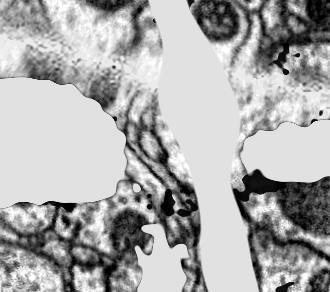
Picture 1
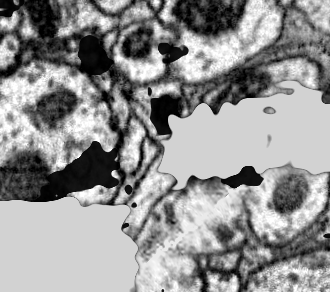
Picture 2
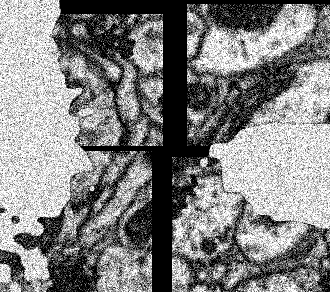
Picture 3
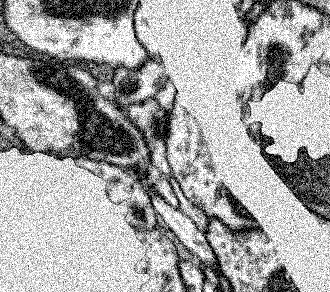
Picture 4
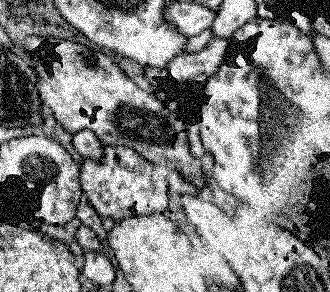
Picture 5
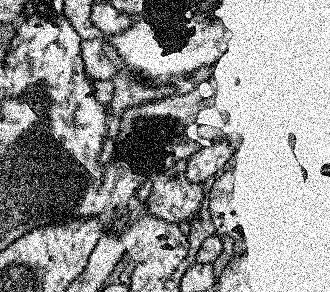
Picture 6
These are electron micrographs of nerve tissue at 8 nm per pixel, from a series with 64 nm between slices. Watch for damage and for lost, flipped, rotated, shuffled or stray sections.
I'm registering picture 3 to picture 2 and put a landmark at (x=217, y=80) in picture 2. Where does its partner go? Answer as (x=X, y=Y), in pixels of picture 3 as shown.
(x=252, y=71)

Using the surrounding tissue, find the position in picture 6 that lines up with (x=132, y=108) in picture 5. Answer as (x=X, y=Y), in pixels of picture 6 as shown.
(x=184, y=116)

